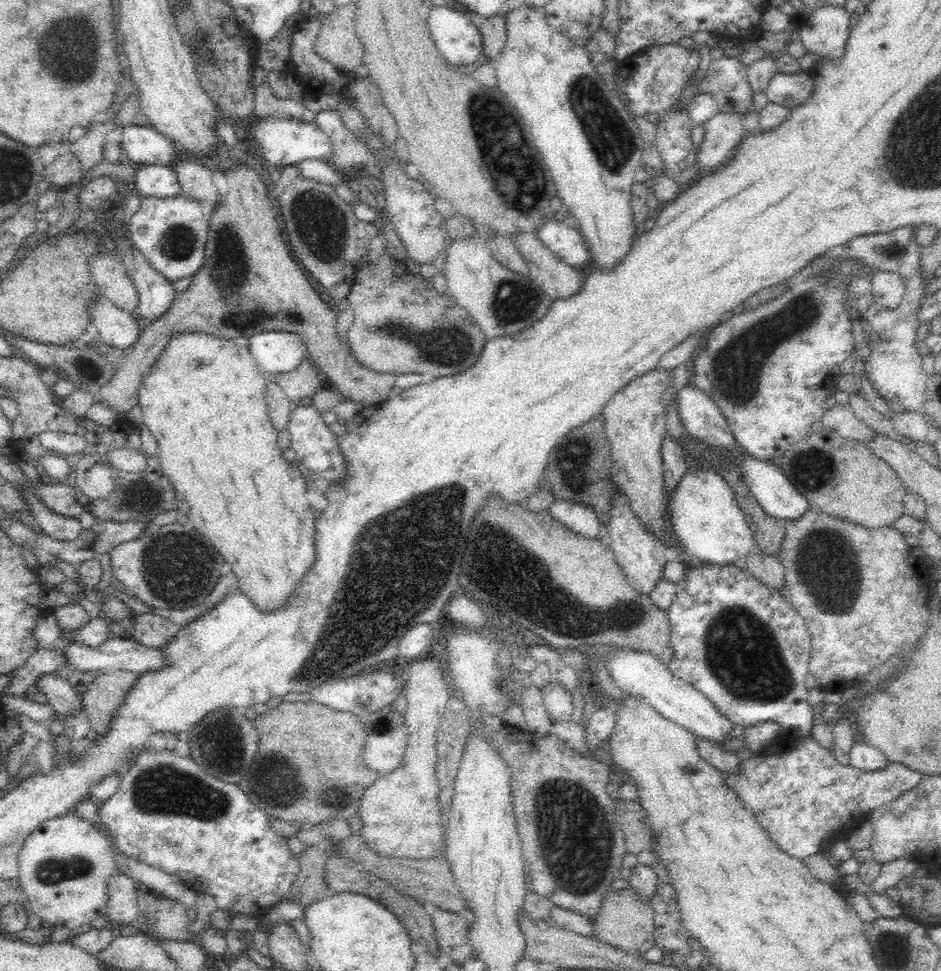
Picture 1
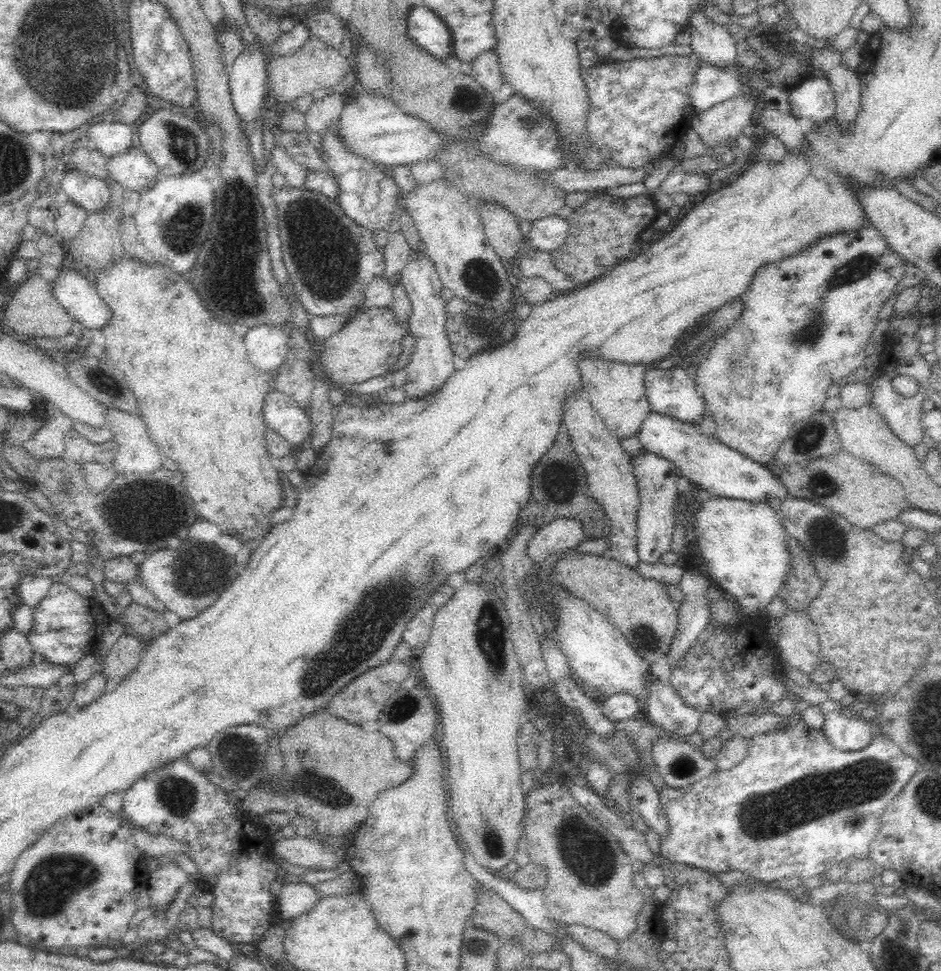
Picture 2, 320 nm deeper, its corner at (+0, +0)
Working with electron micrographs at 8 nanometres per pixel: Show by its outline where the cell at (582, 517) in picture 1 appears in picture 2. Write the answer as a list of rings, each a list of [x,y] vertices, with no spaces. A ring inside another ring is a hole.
[[[568,518],[554,520],[532,536],[526,546],[526,555],[538,564],[550,554],[572,549],[582,541],[584,541],[582,528],[578,528],[574,520],[568,520]]]

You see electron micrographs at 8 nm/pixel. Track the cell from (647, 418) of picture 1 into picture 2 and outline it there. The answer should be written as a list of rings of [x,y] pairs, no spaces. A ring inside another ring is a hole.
[[[592,354],[592,356],[578,356],[577,368],[583,383],[583,393],[604,419],[608,431],[618,440],[635,436],[646,414],[651,412],[644,387],[647,366],[616,362]]]

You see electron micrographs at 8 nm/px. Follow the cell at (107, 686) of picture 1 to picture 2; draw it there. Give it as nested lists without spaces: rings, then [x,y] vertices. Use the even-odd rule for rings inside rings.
[[[128,632],[112,645],[110,654],[103,658],[102,673],[108,678],[122,680],[135,670],[144,652],[145,642]]]

